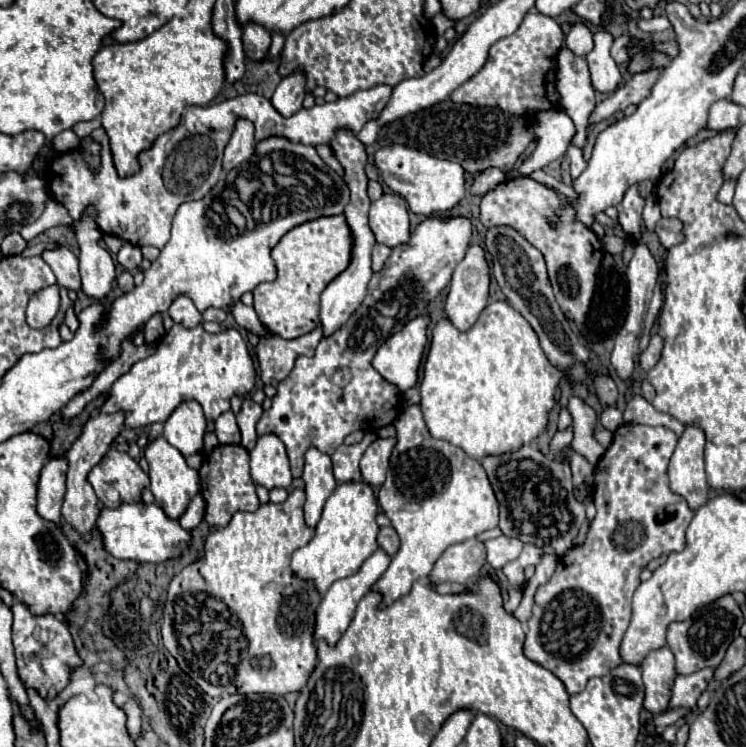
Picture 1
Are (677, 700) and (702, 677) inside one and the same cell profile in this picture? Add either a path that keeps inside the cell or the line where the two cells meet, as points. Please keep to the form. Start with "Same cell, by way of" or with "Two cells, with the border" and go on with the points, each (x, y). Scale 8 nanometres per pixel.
Same cell, by way of (686, 685)

